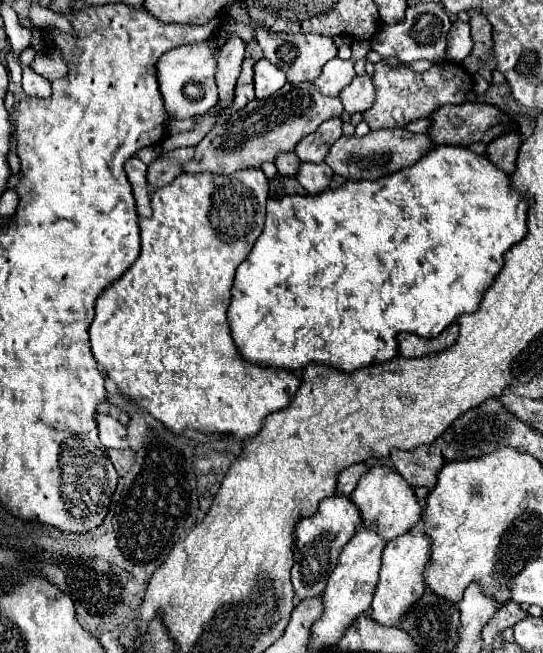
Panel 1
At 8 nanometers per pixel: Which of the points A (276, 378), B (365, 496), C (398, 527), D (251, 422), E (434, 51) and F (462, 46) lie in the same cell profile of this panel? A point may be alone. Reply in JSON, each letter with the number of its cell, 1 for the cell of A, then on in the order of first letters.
{"A":1,"B":2,"C":2,"D":1,"E":3,"F":4}

